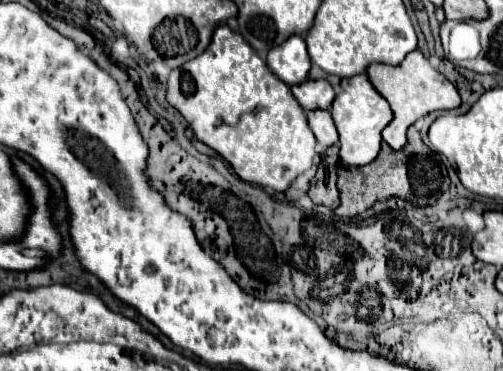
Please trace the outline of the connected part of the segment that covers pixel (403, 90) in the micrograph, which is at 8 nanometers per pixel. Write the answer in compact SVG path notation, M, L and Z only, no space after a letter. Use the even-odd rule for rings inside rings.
M412 51L406 55L406 59L392 67L392 65L382 65L382 63L372 63L366 69L368 79L372 81L372 85L376 85L376 89L380 91L380 95L390 103L392 113L394 113L394 121L388 123L382 131L384 141L392 147L392 149L402 149L406 143L406 129L422 115L428 115L432 111L450 111L460 107L460 95L458 89L444 77L442 73L438 73L420 51ZM442 87L444 87L444 99L442 99Z

